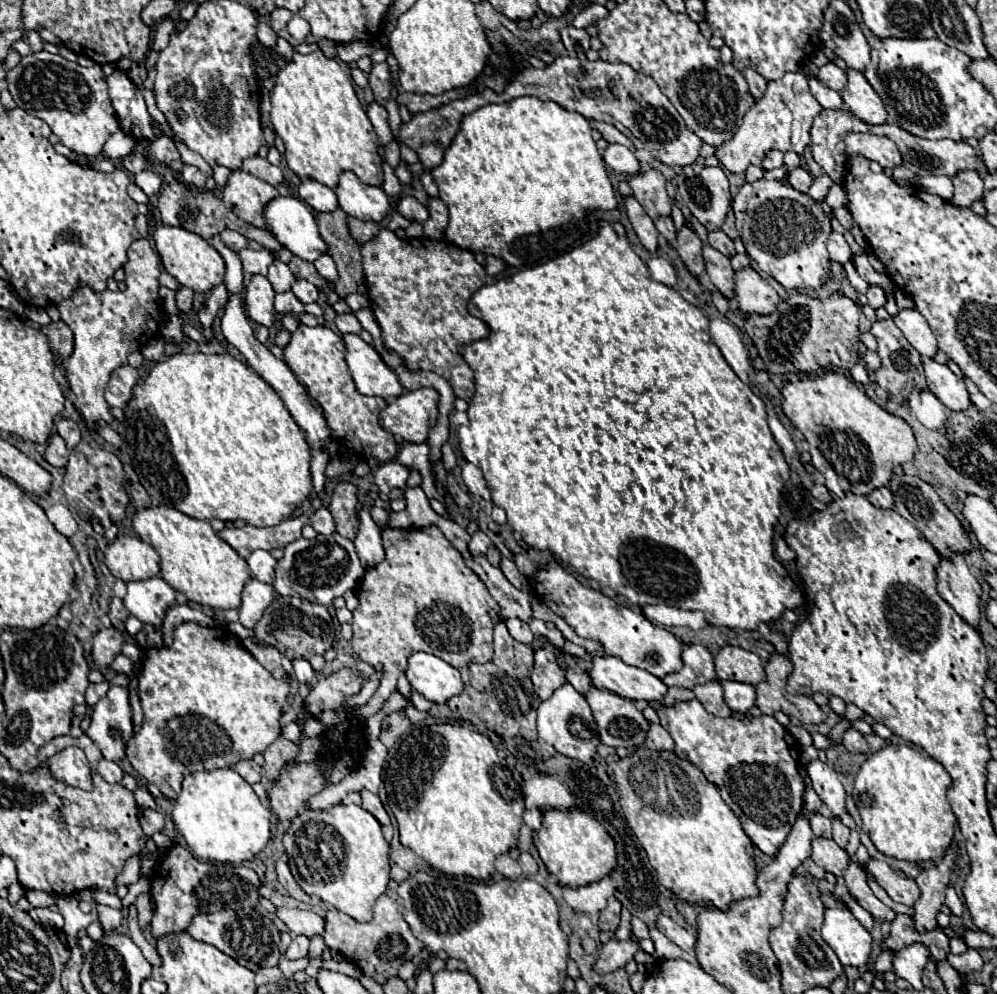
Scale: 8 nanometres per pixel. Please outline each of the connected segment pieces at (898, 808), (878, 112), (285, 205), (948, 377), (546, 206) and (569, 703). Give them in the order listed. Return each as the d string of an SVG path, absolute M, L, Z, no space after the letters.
M888 745L870 755L854 779L854 801L874 847L886 857L912 863L942 859L956 827L956 815L946 799L950 783L938 761L908 745Z
M848 71L848 85L840 93L848 109L860 119L870 125L882 125L886 123L886 109L882 105L882 99L872 89L872 85L866 81L864 73Z
M276 197L266 205L264 217L270 233L300 259L312 263L328 251L312 211L300 199Z
M924 357L924 371L926 371L926 381L930 391L952 411L966 411L972 401L970 395L966 391L964 381L960 381L950 369L948 365L940 365L934 359Z
M530 95L502 105L484 105L466 115L450 149L444 153L444 161L432 171L440 199L450 209L446 239L472 253L500 257L512 267L542 265L572 247L588 231L586 225L578 225L582 219L592 211L610 211L618 205L606 163L590 131L588 119L580 113Z
M562 685L554 691L554 695L540 703L538 707L538 737L550 743L558 753L564 757L572 757L578 761L594 761L596 747L600 745L600 737L594 725L592 711L586 703L586 699L570 685Z

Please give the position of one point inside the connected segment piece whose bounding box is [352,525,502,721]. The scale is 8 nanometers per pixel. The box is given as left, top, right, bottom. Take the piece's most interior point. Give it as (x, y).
(423, 597)

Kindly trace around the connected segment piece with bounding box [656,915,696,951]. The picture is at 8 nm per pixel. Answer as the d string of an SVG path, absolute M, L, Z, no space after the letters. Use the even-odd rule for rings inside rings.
M660 915L656 921L656 927L660 933L664 933L672 943L676 943L678 947L682 947L684 951L694 951L696 945L696 933L680 927L678 923L674 923L670 917Z

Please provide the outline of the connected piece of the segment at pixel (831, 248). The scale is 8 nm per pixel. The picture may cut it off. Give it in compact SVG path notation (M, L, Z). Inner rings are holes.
M832 233L830 239L828 239L828 253L830 253L830 259L832 261L838 261L838 263L848 263L852 251L850 251L850 245L846 243L844 235L840 233Z

